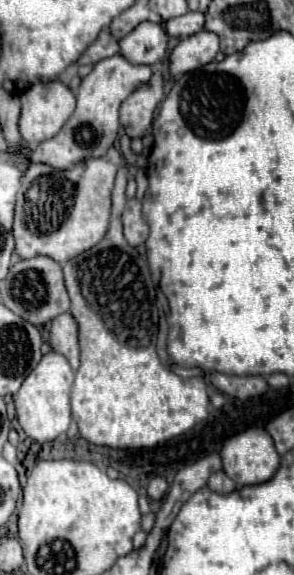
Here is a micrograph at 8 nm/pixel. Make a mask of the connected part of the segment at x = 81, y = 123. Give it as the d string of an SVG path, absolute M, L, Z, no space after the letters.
M114 54L114 58L104 58L102 62L96 62L92 72L86 78L82 78L82 84L76 92L78 104L74 114L66 120L66 124L54 138L38 144L32 150L30 162L42 162L54 166L56 170L66 170L72 168L76 162L82 162L86 158L100 158L102 154L106 154L106 150L114 144L118 136L120 102L124 102L138 86L148 84L152 74L154 74L152 66L132 64L122 54Z

